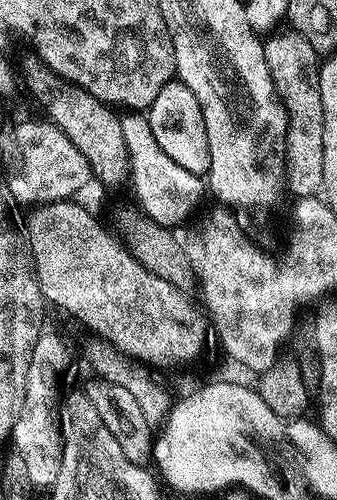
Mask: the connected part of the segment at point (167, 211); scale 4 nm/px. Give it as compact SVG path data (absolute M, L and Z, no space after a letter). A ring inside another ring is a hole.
M137 110L126 111L120 115L120 122L130 156L129 182L133 184L140 211L161 226L177 228L196 208L203 192L205 196L204 179L198 173L178 166L177 162L162 150L144 113Z

